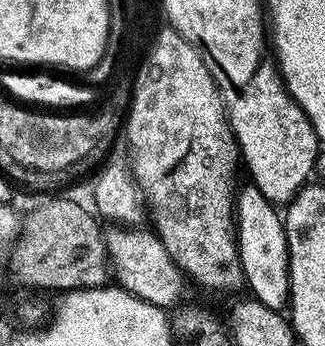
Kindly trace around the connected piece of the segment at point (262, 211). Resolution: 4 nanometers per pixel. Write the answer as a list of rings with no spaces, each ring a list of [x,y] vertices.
[[[241,186],[236,192],[234,218],[236,221],[236,249],[240,252],[240,268],[244,283],[249,287],[251,298],[266,309],[283,312],[290,300],[290,269],[288,268],[288,238],[284,221],[279,211],[257,187]]]

